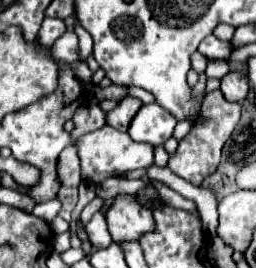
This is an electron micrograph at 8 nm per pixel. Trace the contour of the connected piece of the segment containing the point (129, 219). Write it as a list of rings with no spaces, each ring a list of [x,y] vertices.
[[[117,194],[105,212],[105,220],[115,242],[137,240],[153,228],[151,212],[133,194]]]

